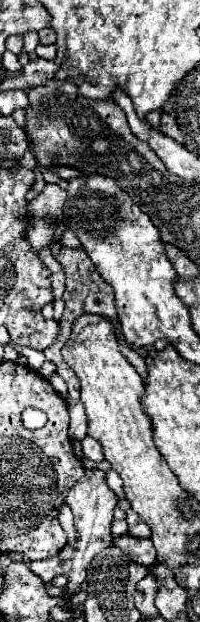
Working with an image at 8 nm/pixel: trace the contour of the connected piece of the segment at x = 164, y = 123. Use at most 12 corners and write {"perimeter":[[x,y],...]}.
{"perimeter":[[162,114],[160,132],[184,142],[184,136],[170,114]]}

